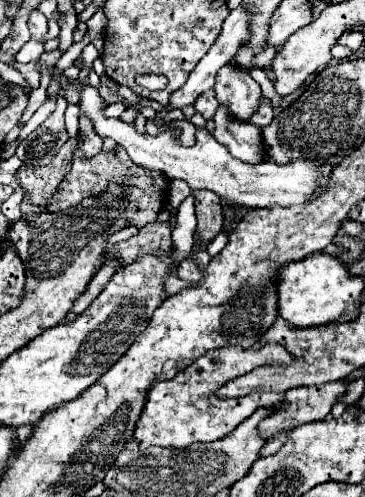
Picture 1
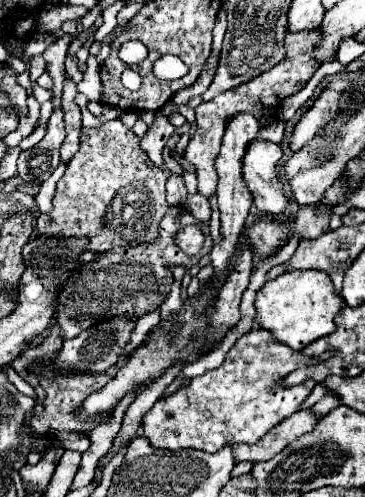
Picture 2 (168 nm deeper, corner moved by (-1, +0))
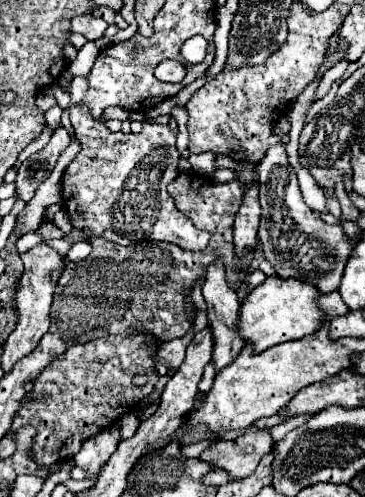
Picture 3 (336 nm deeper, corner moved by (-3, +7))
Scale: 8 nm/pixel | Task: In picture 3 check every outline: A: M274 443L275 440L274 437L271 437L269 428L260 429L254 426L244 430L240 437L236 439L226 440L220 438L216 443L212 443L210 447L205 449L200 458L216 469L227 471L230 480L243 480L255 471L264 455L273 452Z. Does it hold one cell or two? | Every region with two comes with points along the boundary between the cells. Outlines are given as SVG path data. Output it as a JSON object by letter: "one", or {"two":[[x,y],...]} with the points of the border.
{"A":"one"}

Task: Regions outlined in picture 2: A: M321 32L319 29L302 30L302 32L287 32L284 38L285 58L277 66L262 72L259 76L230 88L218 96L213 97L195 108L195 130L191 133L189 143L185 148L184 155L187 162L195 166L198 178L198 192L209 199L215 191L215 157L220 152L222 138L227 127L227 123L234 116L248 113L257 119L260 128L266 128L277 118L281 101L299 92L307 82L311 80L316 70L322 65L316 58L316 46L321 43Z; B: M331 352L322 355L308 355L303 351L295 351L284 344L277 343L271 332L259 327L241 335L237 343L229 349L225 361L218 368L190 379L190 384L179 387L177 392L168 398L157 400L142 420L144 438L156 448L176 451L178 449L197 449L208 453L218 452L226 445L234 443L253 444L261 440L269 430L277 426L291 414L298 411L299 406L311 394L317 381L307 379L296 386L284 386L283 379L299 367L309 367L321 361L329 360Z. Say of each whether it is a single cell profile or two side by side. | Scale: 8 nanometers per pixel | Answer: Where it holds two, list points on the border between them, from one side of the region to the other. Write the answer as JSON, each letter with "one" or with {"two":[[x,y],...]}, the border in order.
{"A":"one","B":"one"}

